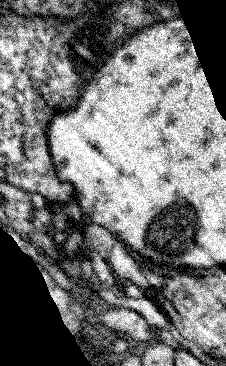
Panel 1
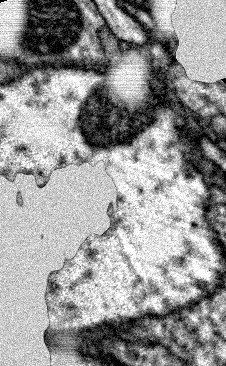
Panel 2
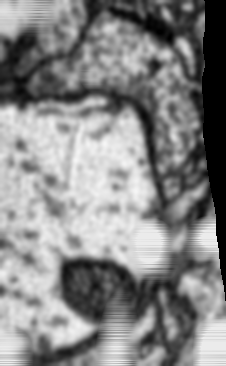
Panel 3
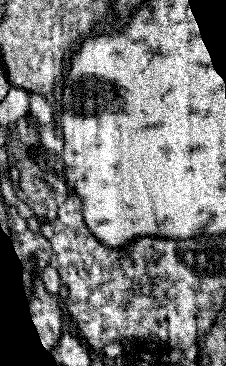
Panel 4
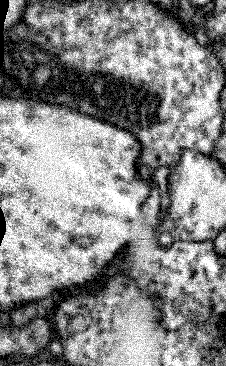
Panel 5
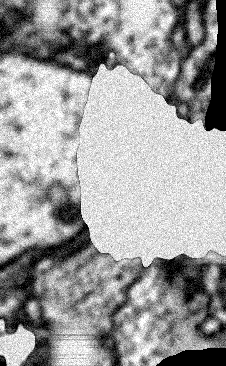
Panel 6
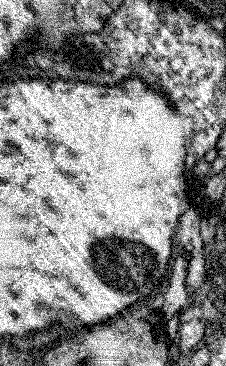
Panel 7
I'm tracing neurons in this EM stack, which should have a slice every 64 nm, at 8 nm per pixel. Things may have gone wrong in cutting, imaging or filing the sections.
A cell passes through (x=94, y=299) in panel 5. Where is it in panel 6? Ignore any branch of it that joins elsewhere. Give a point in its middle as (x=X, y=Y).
(x=79, y=291)

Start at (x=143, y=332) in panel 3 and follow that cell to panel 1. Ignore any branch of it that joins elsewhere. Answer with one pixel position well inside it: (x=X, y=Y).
(x=121, y=260)

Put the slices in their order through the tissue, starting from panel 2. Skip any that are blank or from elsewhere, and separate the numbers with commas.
2, 3, 7, 1, 4, 6, 5

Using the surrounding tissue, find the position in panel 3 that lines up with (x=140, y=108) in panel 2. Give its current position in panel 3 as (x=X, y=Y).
(x=132, y=291)

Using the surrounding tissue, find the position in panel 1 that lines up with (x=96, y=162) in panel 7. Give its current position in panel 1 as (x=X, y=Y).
(x=133, y=139)

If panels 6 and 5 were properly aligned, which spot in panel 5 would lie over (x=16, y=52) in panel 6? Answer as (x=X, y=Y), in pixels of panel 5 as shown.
(x=65, y=100)

